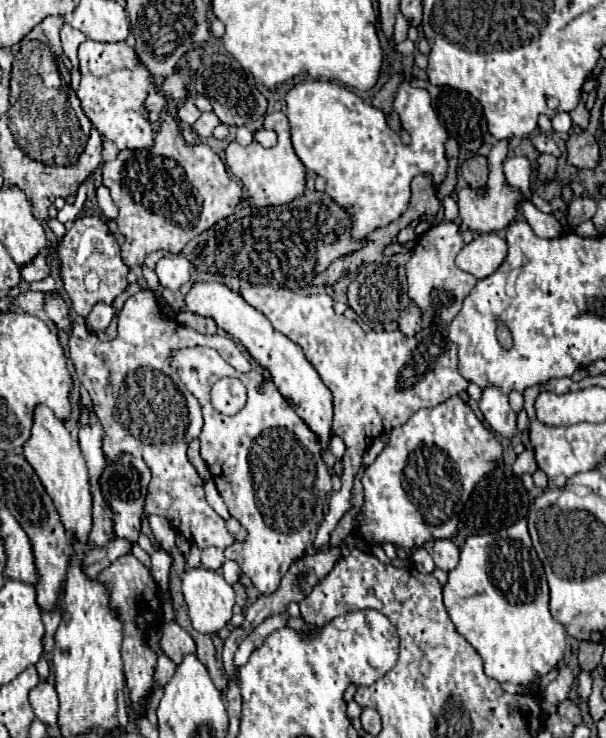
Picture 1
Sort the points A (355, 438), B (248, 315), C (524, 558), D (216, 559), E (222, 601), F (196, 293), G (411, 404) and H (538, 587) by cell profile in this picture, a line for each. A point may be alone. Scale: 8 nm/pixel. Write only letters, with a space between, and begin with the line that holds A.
A G
B F
C H
D
E

